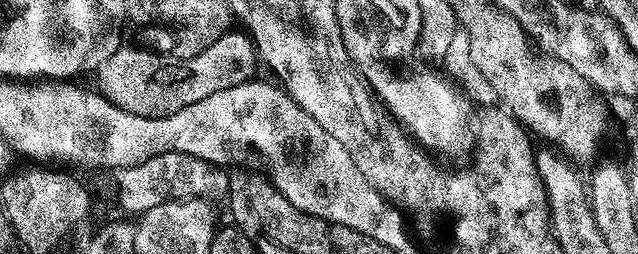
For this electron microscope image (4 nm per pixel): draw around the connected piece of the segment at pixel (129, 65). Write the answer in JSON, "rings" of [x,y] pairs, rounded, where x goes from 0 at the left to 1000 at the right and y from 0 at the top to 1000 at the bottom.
{"rings":[[[359,122],[340,154],[340,161],[329,185],[323,185],[323,201],[317,201],[310,217],[303,224],[292,224],[277,236],[277,256],[270,240],[255,240],[245,209],[237,209],[232,193],[188,193],[182,217],[157,272],[157,335],[154,335],[155,362],[161,366],[165,390],[174,406],[174,413],[183,413],[191,421],[191,437],[204,437],[204,453],[223,453],[224,461],[265,461],[273,453],[279,437],[285,437],[292,421],[298,421],[304,406],[317,406],[317,390],[329,390],[329,374],[335,374],[342,358],[354,358],[361,343],[373,343],[376,327],[386,327],[387,319],[397,315],[403,299],[401,256],[404,260],[404,213],[400,177],[395,169],[393,146],[389,142],[387,126]]]}

